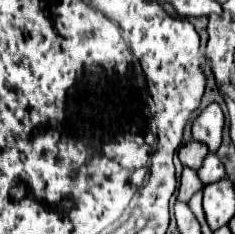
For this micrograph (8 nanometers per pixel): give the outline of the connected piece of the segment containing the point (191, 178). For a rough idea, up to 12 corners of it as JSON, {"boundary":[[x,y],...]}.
{"boundary":[[183,168],[177,200],[189,198],[201,190],[203,184],[197,170]]}

